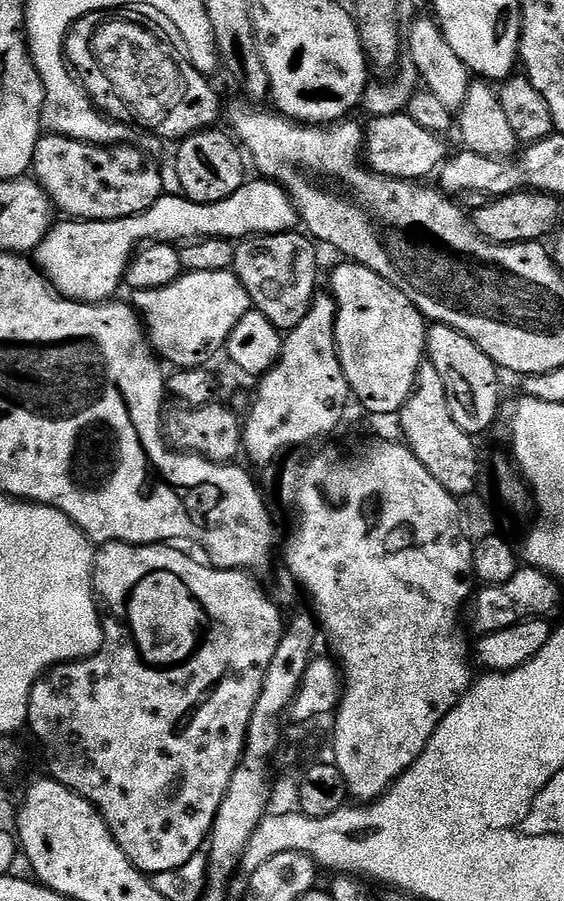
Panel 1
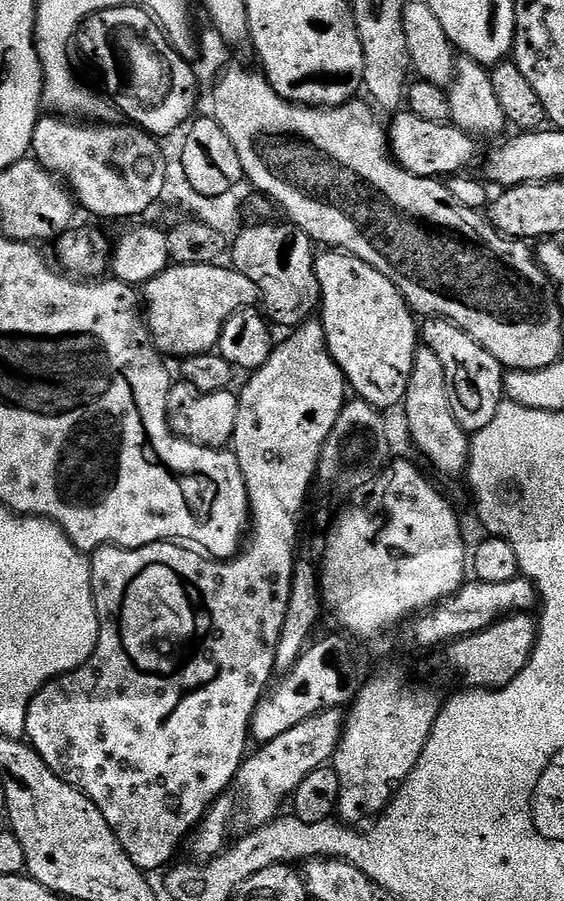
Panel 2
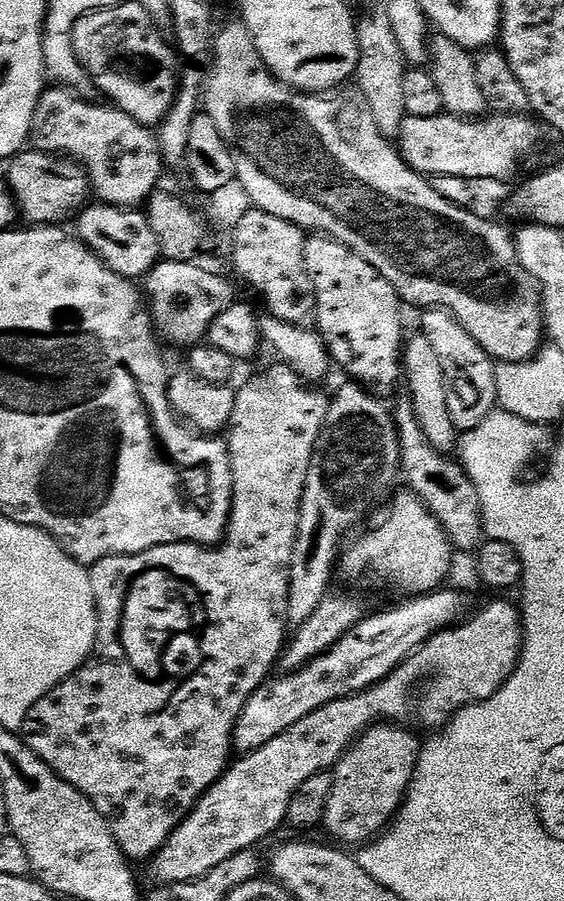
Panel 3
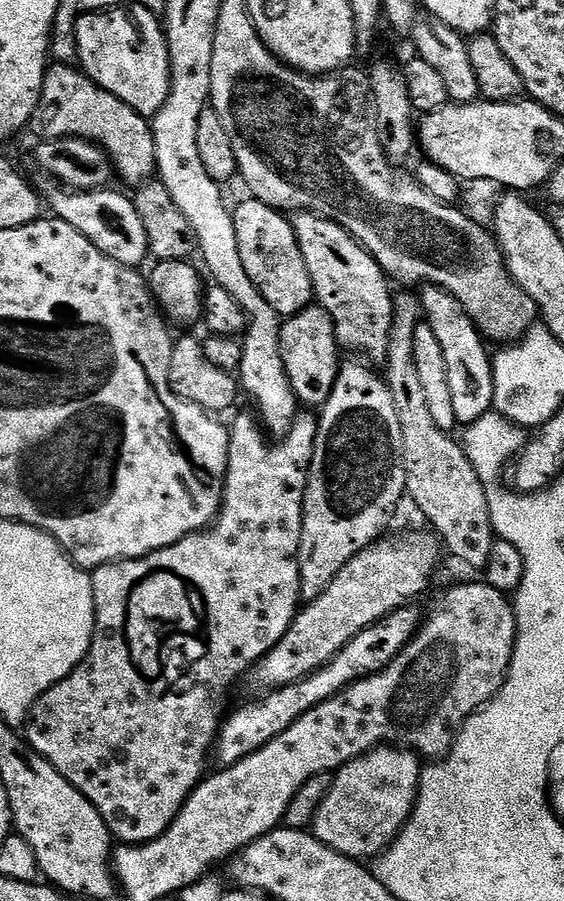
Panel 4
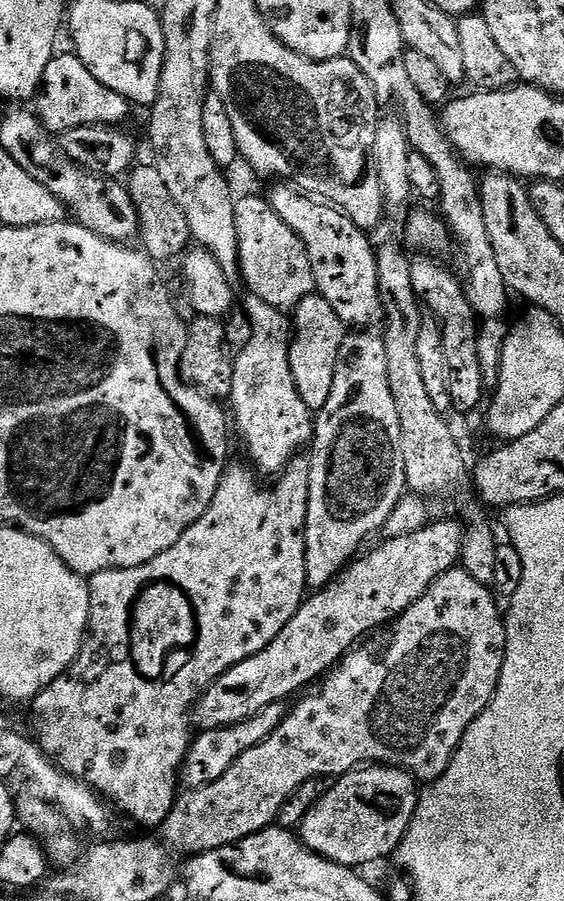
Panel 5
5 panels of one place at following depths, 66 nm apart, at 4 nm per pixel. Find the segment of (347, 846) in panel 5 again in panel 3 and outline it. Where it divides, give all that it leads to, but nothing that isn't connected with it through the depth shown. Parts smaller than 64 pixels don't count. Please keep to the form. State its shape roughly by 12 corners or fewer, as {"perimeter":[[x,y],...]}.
{"perimeter":[[381,722],[337,762],[323,831],[363,846],[392,823],[420,757]]}

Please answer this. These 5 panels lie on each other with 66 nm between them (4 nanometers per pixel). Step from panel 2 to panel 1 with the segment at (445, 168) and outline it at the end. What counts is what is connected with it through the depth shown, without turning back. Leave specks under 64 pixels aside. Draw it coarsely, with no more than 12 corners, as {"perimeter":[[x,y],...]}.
{"perimeter":[[404,112],[367,121],[373,172],[423,181],[450,149]]}

